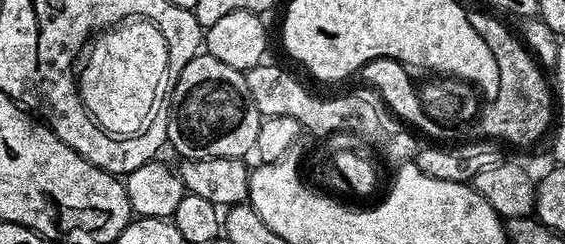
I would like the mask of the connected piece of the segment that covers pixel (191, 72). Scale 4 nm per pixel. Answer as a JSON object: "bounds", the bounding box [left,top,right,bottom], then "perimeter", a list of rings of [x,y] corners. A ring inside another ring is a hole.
{"bounds":[167,53,261,159],"perimeter":[[[200,53],[197,57],[193,57],[193,61],[189,61],[189,65],[185,65],[185,69],[181,69],[179,75],[174,76],[173,86],[169,91],[169,118],[167,119],[167,143],[175,146],[175,151],[179,157],[183,159],[212,159],[213,157],[233,157],[234,159],[243,159],[250,156],[255,149],[257,141],[257,129],[261,122],[261,116],[257,105],[253,105],[253,97],[249,94],[249,85],[247,84],[247,76],[244,72],[233,69],[233,65],[225,65],[225,61],[217,61],[217,57],[206,53]]]}

